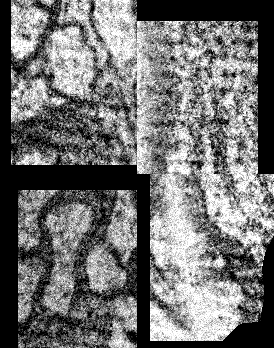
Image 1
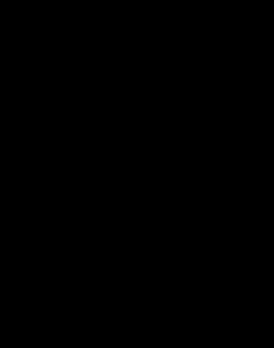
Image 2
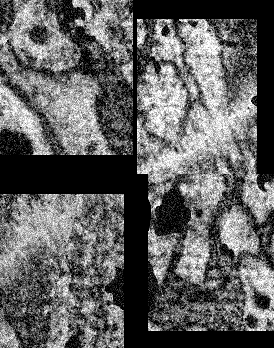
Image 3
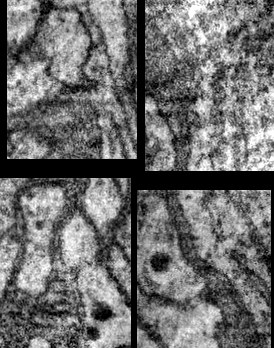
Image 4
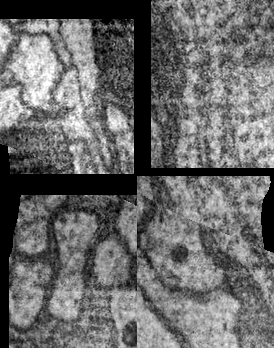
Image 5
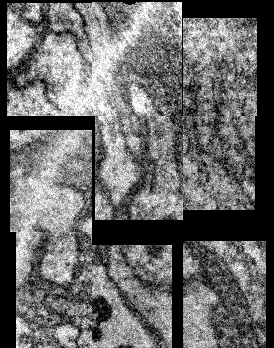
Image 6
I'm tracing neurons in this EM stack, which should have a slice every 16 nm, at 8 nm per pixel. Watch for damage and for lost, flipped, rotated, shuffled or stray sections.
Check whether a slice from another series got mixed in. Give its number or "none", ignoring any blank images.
none

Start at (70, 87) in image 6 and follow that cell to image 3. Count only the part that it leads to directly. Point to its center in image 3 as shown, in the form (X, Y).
(158, 94)

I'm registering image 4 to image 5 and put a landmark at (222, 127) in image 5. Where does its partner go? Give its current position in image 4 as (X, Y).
(235, 137)

